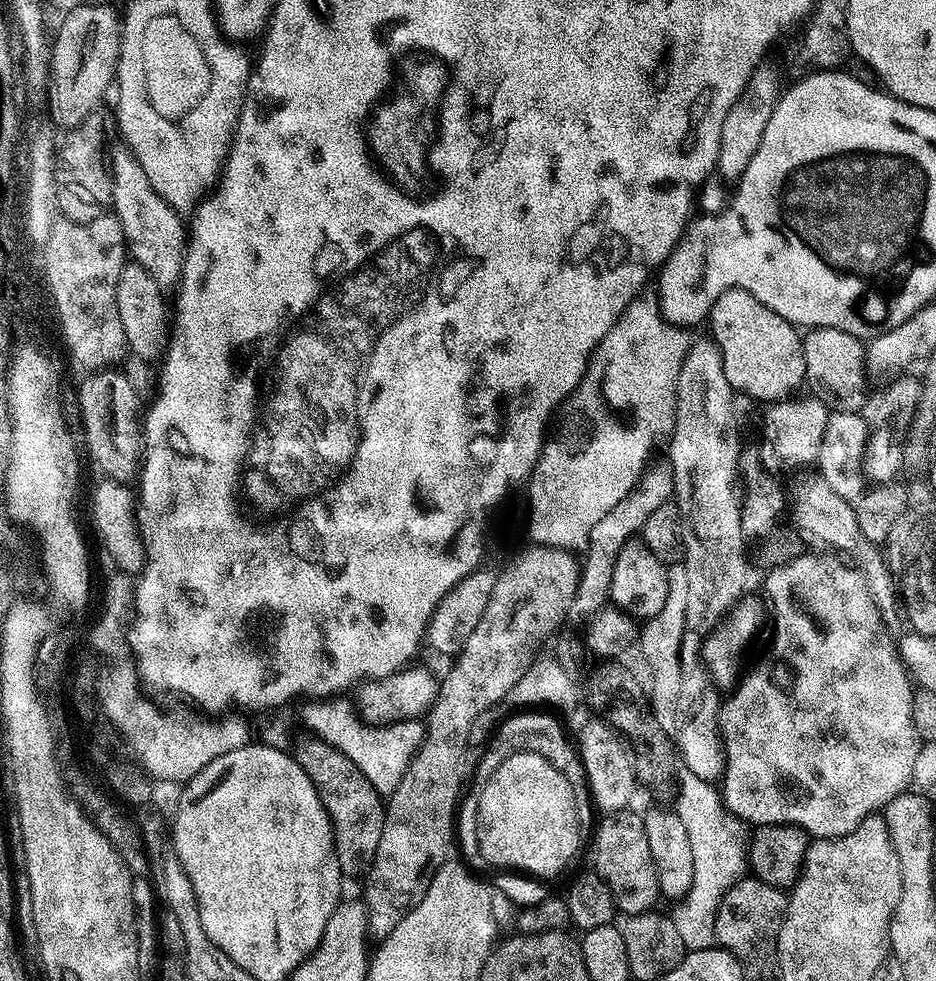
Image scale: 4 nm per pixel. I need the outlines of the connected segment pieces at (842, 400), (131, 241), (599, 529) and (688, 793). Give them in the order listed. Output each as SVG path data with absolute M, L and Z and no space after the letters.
M814 328L803 333L804 357L806 358L807 387L812 387L811 395L821 400L834 412L860 412L868 401L870 376L866 371L864 353L865 341L854 334L846 334L833 328Z
M127 147L113 151L110 156L112 170L112 208L124 231L124 243L131 259L147 270L162 286L177 285L187 252L186 224L181 213L175 212L150 184L146 170Z
M667 467L652 469L641 477L641 482L635 491L630 493L606 518L594 526L590 532L588 551L583 553L582 567L578 590L574 594L571 615L591 618L599 608L605 607L610 600L610 582L614 582L614 562L618 562L618 550L626 546L628 540L633 539L643 529L646 518L658 510L658 506L669 503L673 499L672 473Z
M683 766L675 769L675 788L674 811L678 818L682 818L686 835L690 837L694 857L694 882L690 882L690 890L685 896L681 896L671 905L670 915L685 949L688 952L697 952L716 944L714 918L718 914L718 906L724 895L740 880L745 879L749 871L746 825L725 807L717 785L711 780L698 778L698 774L690 769Z

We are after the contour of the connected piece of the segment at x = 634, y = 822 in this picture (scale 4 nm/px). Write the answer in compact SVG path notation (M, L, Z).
M632 811L607 813L604 821L595 825L596 845L592 848L592 860L596 863L594 871L611 890L617 913L624 916L653 911L657 907L656 900L661 899L658 870L654 858L650 858L650 845L646 842L644 817L639 811Z

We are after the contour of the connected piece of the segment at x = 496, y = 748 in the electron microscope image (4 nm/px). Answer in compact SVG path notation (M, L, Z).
M520 710L515 714L509 715L500 724L486 747L479 753L481 754L480 761L477 764L475 761L474 771L470 776L470 787L463 793L459 802L458 815L455 817L458 848L464 851L465 857L463 856L463 859L476 870L480 870L482 866L485 867L486 864L483 854L480 853L480 843L478 842L478 802L480 795L486 782L490 782L490 778L494 778L494 770L498 770L498 766L502 766L502 762L506 762L506 758L510 758L514 754L539 752L542 758L546 758L546 762L550 762L550 766L554 766L554 770L558 770L570 782L572 802L575 805L581 829L591 829L594 824L594 819L592 820L594 801L592 792L588 788L588 775L584 769L577 745L574 743L568 728L562 723L561 717L548 710Z

